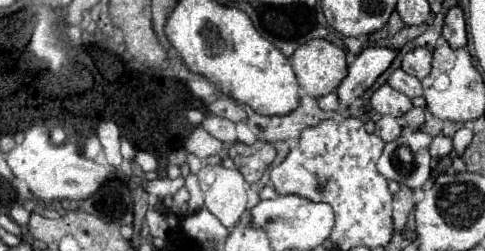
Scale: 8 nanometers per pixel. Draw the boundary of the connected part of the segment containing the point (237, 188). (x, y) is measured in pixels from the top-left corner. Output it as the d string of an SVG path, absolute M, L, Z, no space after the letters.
M206 164L198 172L206 208L226 226L232 228L248 208L246 180L240 170Z

